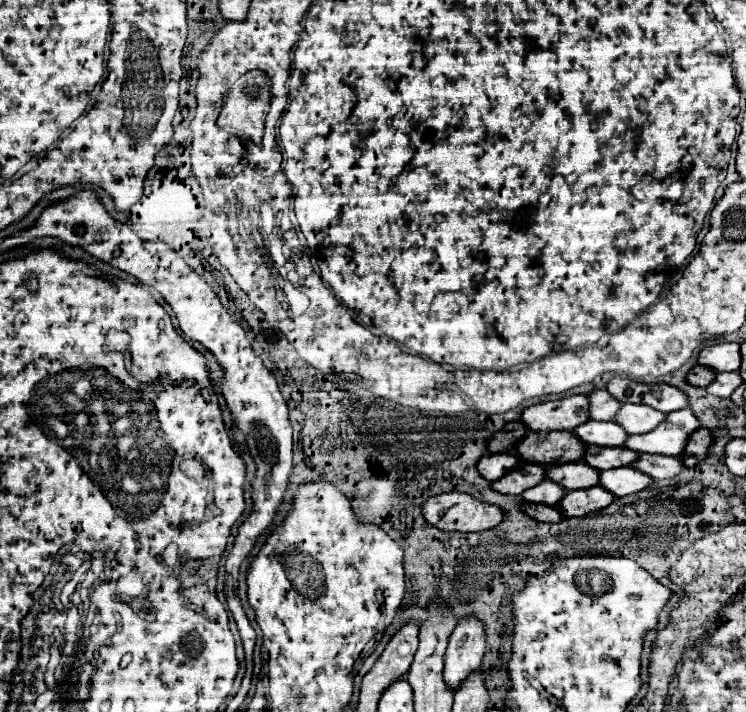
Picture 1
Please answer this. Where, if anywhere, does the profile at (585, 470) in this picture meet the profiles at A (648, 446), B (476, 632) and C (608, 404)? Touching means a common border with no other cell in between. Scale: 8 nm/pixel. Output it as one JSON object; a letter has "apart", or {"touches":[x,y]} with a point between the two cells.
{"A":"apart","B":"apart","C":"apart"}

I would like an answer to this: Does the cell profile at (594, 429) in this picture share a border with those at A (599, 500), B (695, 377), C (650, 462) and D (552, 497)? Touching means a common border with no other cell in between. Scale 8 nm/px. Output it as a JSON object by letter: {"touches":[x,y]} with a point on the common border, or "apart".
{"A":"apart","B":"apart","C":"apart","D":"apart"}

